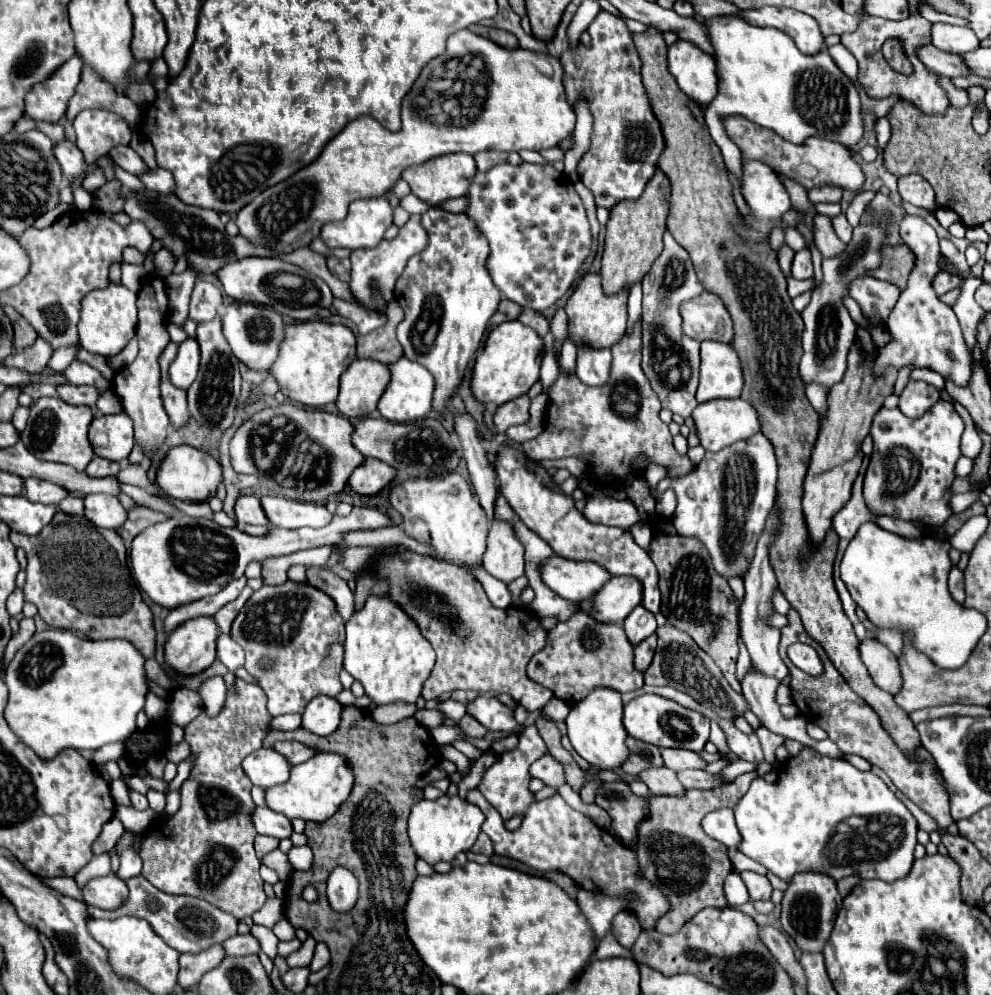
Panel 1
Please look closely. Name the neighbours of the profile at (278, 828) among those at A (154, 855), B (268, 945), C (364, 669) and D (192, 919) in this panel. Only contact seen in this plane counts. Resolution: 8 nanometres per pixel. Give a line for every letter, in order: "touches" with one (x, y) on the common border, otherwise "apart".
A: touches (251, 821)
B: apart
C: apart
D: apart

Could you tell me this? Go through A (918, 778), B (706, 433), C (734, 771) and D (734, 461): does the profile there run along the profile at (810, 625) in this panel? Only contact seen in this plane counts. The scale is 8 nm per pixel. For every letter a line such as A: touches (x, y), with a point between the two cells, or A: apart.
A: touches (850, 686)
B: touches (754, 410)
C: apart
D: touches (776, 462)

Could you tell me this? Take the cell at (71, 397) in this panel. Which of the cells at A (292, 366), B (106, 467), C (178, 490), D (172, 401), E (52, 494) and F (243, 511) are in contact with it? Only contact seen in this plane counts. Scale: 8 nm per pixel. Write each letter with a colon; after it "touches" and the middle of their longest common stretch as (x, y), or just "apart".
A: apart
B: apart
C: apart
D: apart
E: apart
F: apart

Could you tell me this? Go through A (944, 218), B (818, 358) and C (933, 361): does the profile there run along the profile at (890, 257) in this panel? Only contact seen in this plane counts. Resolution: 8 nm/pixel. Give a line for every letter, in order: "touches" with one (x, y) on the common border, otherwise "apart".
A: apart
B: touches (878, 265)
C: touches (912, 267)

